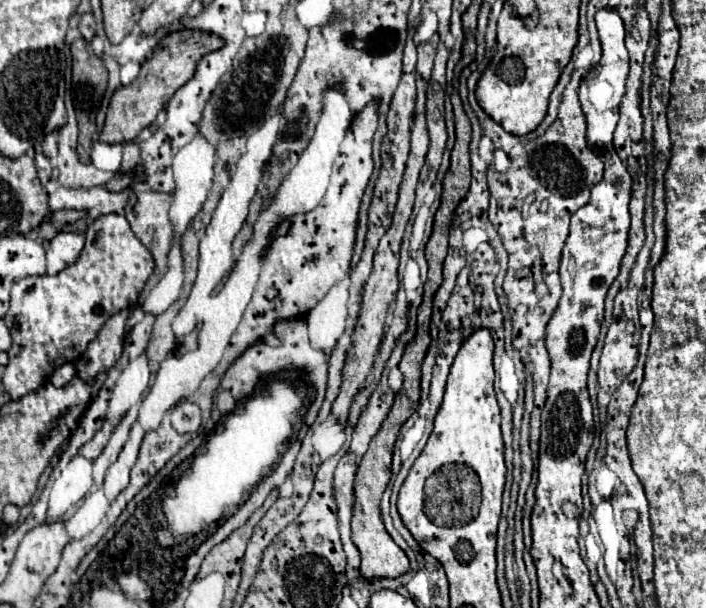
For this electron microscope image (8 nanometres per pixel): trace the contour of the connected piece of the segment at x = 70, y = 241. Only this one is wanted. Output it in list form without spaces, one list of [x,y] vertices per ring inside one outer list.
[[[59,232],[47,250],[47,274],[55,276],[65,270],[69,264],[75,264],[81,250],[85,246],[83,234],[73,232]]]

